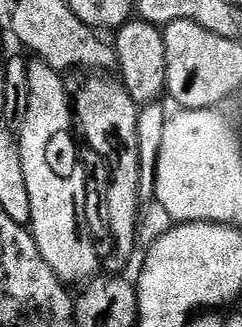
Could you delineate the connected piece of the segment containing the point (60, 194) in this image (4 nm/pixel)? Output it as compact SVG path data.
M34 58L29 63L27 69L27 117L23 117L23 121L19 124L19 138L17 139L17 148L21 154L23 161L23 181L27 181L27 197L31 201L31 217L27 224L27 230L33 236L35 245L39 249L39 253L43 257L43 261L47 261L47 265L57 274L57 278L66 285L72 283L84 284L86 281L94 278L98 274L97 268L97 247L91 240L85 239L85 230L88 229L89 223L85 220L85 179L81 175L77 175L77 143L73 140L73 131L75 135L75 112L71 106L71 91L70 88L65 88L62 72L55 70L51 65L47 65L43 60Z

